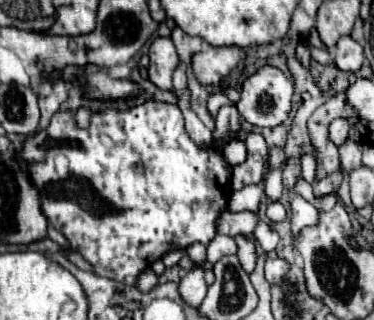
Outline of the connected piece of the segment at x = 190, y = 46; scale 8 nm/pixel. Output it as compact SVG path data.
M180 28L172 30L172 40L176 44L178 56L180 56L180 66L178 68L188 68L190 56L202 48L202 40L198 36L190 36Z

